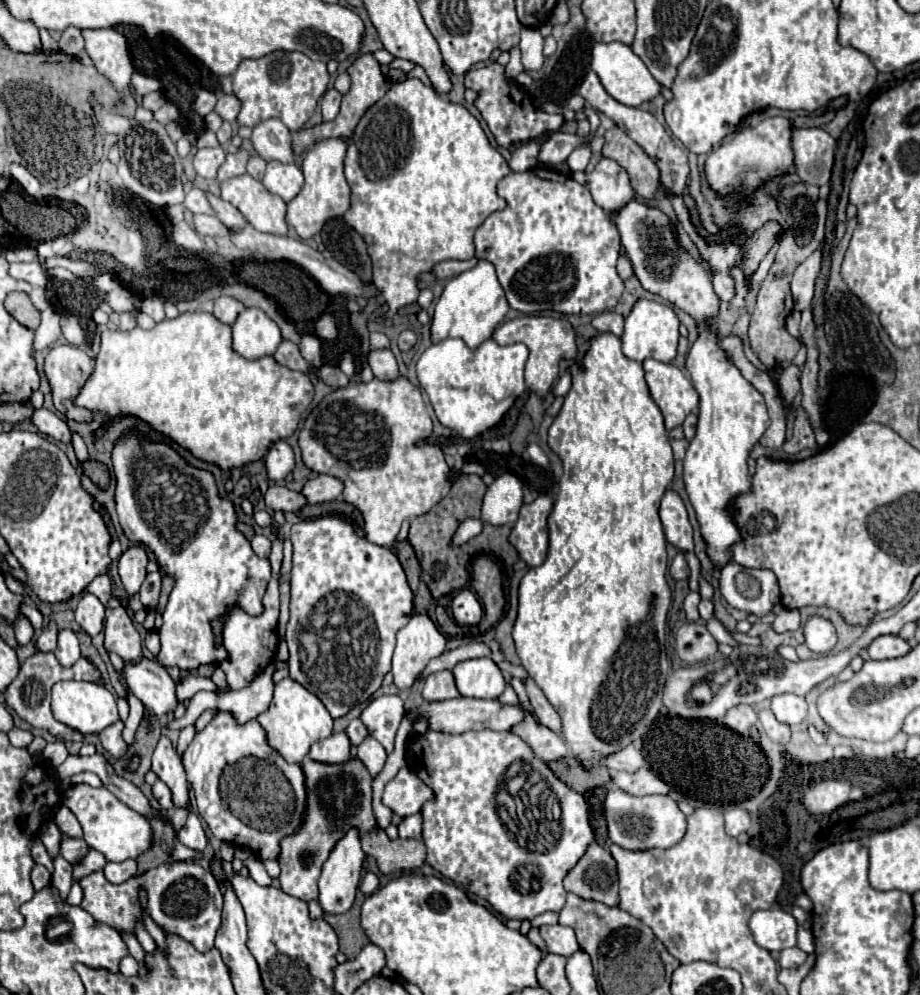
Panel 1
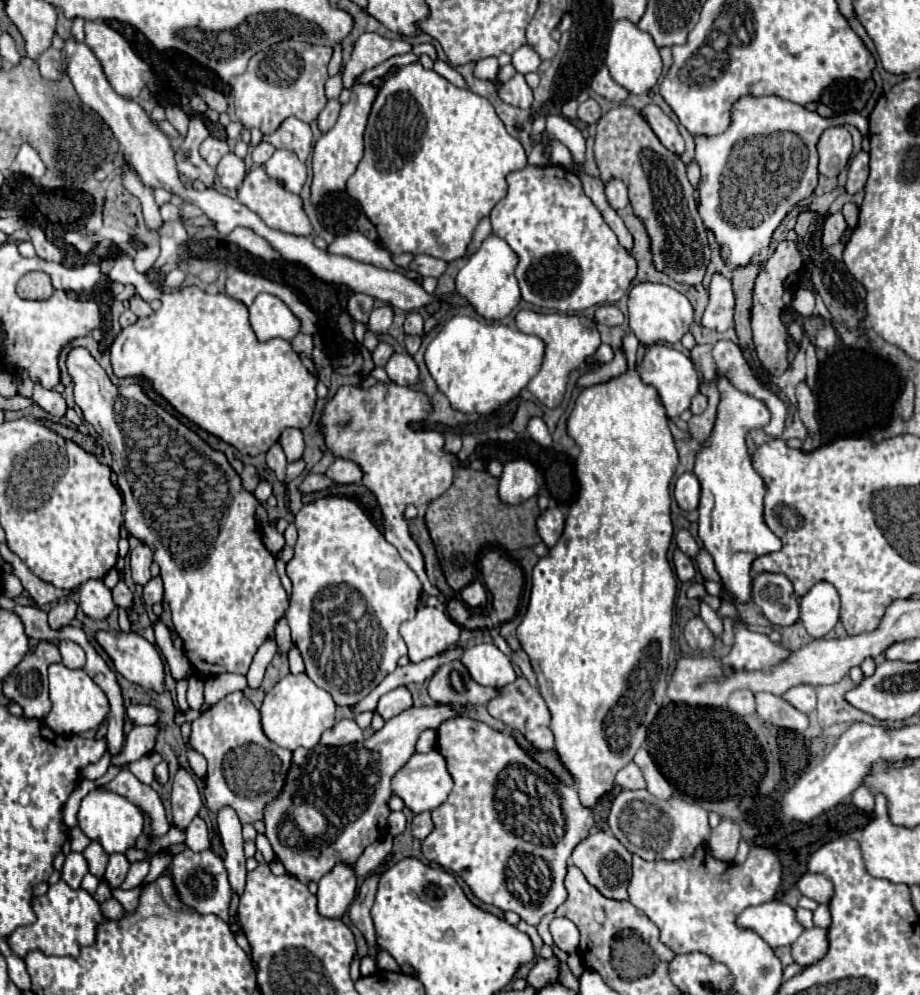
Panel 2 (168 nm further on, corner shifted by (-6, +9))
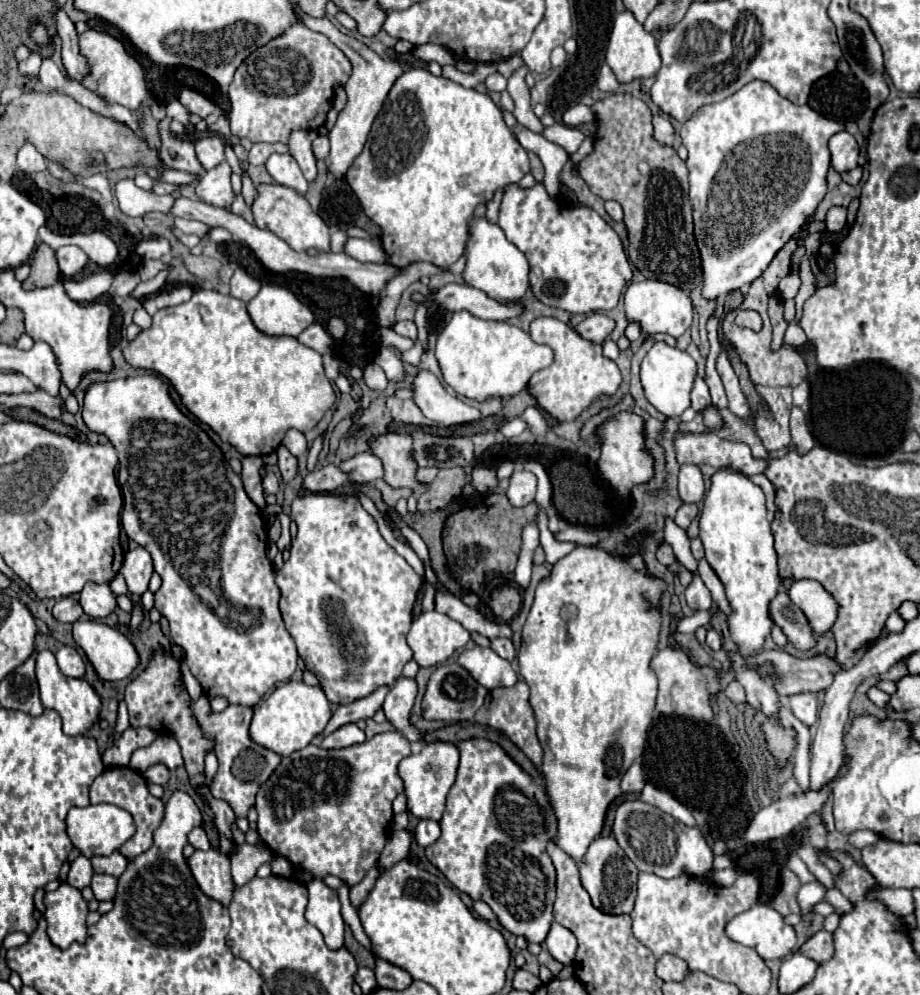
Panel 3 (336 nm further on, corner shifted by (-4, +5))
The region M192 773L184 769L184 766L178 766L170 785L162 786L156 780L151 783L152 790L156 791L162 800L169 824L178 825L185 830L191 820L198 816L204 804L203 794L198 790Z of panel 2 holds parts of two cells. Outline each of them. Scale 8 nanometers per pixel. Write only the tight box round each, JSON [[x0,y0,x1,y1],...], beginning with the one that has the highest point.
[[170,766,204,830],[151,780,173,824]]

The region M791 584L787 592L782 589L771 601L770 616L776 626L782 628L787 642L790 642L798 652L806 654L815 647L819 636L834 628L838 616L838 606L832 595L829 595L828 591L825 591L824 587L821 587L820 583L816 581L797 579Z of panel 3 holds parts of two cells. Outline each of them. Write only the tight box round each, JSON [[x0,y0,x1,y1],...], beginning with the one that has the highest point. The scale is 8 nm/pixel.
[[788,579,838,636],[769,589,819,654]]

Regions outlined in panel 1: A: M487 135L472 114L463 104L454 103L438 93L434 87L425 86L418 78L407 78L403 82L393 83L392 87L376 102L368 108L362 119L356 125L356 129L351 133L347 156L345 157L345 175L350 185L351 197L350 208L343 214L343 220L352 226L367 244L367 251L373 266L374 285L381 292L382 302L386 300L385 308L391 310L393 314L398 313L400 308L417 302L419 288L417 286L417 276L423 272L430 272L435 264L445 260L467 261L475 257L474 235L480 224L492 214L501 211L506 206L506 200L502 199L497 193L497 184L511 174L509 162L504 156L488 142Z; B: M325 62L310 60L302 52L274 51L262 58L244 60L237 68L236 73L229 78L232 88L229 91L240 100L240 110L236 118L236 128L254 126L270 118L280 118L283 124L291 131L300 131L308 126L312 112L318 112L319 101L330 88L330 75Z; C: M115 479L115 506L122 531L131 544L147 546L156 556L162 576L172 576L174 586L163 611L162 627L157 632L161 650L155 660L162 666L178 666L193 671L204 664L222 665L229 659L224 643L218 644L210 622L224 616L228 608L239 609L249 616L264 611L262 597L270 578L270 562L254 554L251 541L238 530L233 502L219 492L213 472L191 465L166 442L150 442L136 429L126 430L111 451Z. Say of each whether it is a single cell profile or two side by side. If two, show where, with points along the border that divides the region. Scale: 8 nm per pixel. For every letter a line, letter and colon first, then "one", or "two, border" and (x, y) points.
A: one
B: one
C: one

